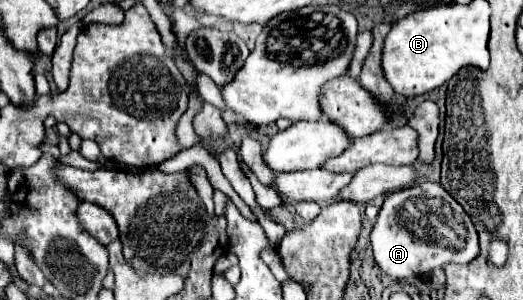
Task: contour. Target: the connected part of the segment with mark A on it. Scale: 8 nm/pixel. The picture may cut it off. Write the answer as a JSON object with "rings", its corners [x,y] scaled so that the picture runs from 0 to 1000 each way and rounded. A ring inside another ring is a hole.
{"rings":[[[771,630],[771,643],[748,643],[748,657],[736,657],[736,677],[732,677],[725,717],[721,717],[721,737],[717,737],[713,770],[709,770],[709,817],[713,817],[713,857],[717,857],[721,883],[728,890],[728,903],[740,910],[755,937],[771,937],[771,930],[782,930],[782,923],[805,923],[805,917],[820,910],[824,897],[839,897],[839,890],[847,890],[855,877],[866,877],[866,870],[878,877],[878,883],[901,877],[918,840],[914,780],[885,690],[878,683],[878,707],[881,707],[889,760],[895,773],[889,797],[889,823],[885,837],[862,837],[855,823],[839,823],[832,810],[816,810],[813,797],[793,803],[786,790],[786,777],[759,737],[763,690],[778,663],[790,663],[790,657],[793,657],[793,637],[786,637],[786,630]]]}

